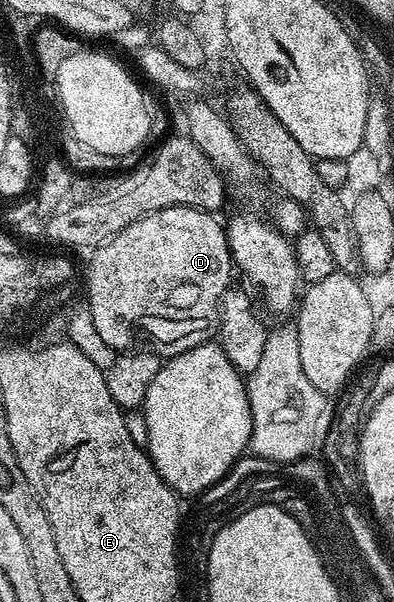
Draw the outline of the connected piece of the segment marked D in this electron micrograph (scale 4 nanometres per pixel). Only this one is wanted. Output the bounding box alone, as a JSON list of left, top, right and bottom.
[85,206,233,358]

